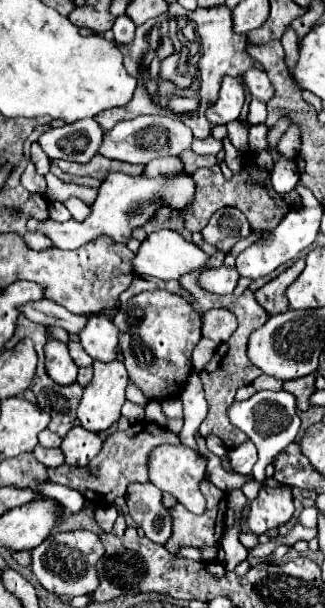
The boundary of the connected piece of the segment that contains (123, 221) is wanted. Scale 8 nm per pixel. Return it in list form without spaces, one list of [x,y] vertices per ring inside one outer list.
[[[113,172],[113,174],[107,174],[107,178],[101,182],[97,200],[91,204],[91,214],[83,222],[45,220],[39,224],[35,218],[31,218],[27,226],[29,230],[39,230],[47,234],[53,246],[61,250],[75,250],[99,236],[109,236],[113,242],[127,244],[135,228],[141,228],[147,222],[153,222],[157,218],[157,210],[167,206],[173,212],[181,212],[193,202],[193,194],[195,194],[195,182],[187,172],[181,172],[177,176],[159,174],[157,178],[149,178],[145,174],[131,176],[123,172]]]

